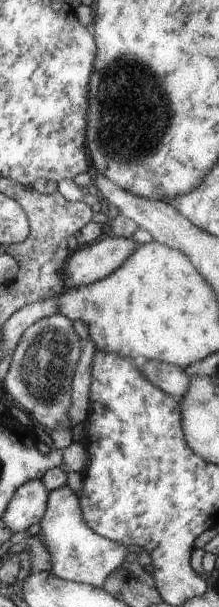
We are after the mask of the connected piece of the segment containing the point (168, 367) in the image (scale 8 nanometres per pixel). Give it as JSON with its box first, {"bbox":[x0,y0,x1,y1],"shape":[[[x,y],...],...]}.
{"bbox":[137,360,190,399],"shape":[[[147,360],[144,366],[137,367],[141,373],[157,385],[170,396],[180,399],[189,389],[190,376],[185,373],[181,366],[160,362],[157,360]]]}

